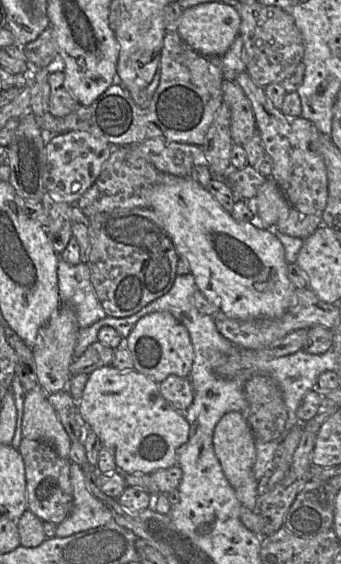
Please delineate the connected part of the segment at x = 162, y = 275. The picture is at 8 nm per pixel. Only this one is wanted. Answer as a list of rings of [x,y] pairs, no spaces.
[[[151,208],[114,209],[88,218],[90,245],[86,264],[108,316],[131,316],[171,289],[179,255],[162,219]]]

